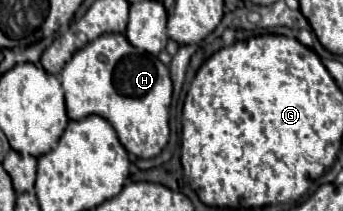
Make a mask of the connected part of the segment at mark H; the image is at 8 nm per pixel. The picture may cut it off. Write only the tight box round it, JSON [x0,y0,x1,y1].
[61,33,170,157]

